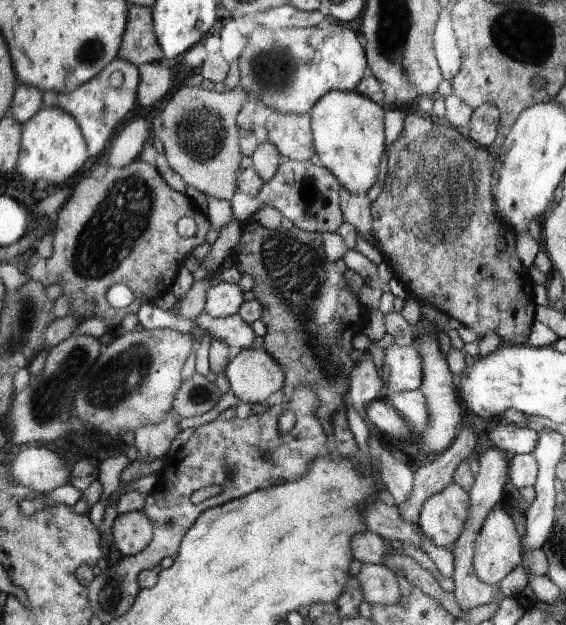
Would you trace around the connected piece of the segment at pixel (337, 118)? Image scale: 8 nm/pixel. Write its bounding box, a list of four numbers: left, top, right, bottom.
[309,90,387,194]

